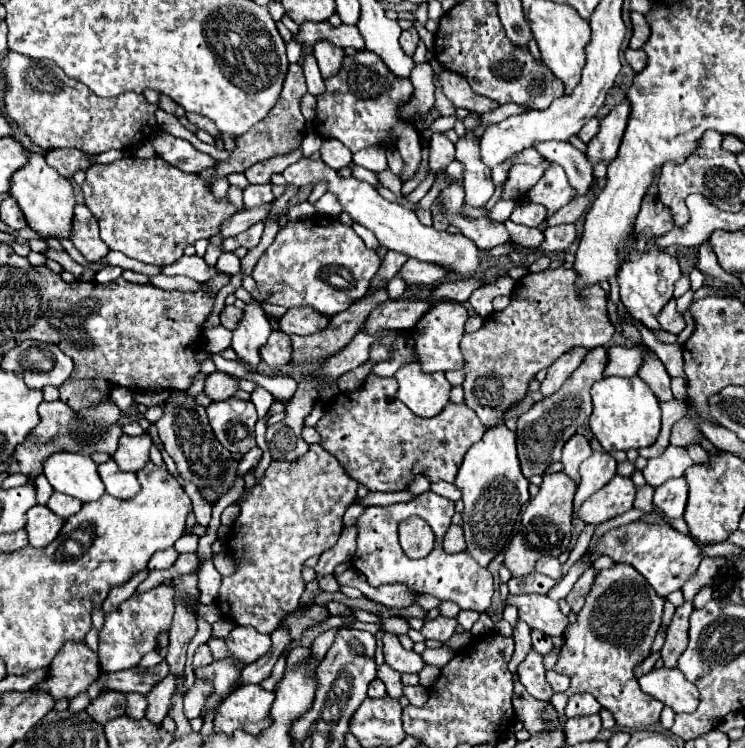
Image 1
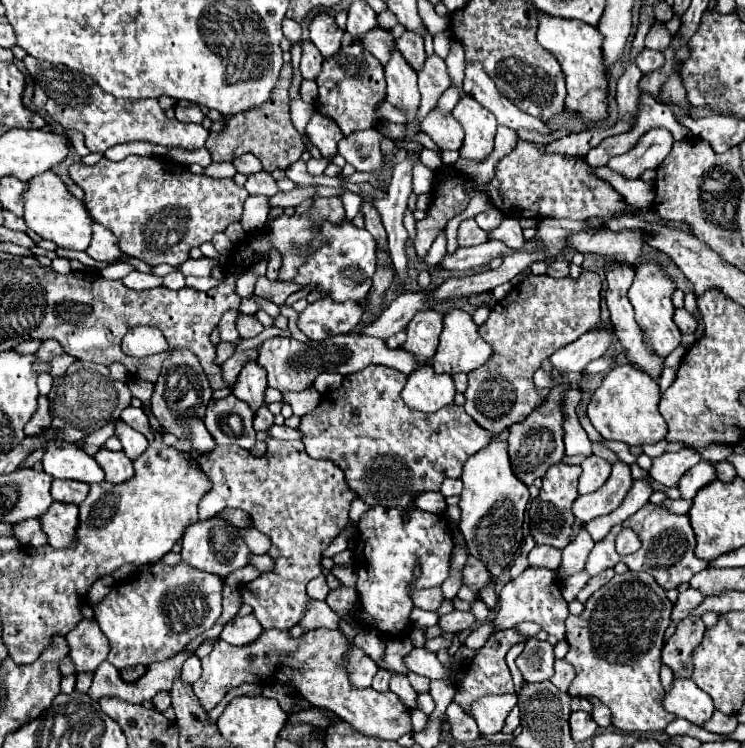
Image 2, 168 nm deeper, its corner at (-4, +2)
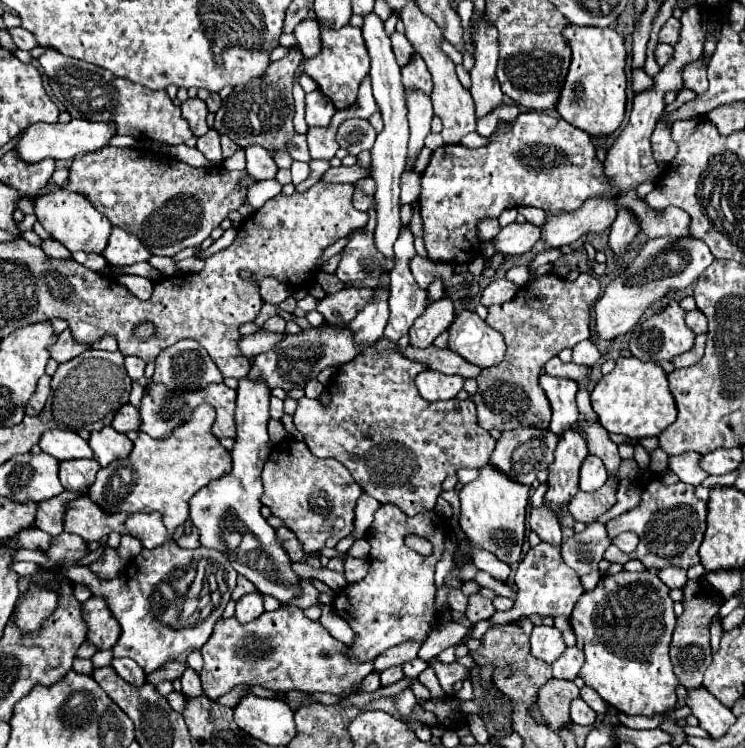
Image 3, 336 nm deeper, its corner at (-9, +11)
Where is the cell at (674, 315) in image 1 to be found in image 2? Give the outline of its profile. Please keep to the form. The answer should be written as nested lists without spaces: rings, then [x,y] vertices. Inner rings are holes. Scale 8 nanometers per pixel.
[[[678,308],[674,312],[674,322],[676,322],[676,326],[680,328],[682,334],[696,332],[696,320],[694,320],[694,316],[686,308]]]

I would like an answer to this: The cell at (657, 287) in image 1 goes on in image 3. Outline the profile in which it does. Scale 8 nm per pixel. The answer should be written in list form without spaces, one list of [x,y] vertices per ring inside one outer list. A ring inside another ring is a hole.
[[[673,301],[667,309],[643,321],[643,325],[639,325],[639,329],[635,329],[629,339],[631,355],[641,361],[663,361],[663,359],[671,361],[677,355],[689,351],[693,345],[695,345],[695,333],[685,325],[685,311],[677,305],[677,301]]]

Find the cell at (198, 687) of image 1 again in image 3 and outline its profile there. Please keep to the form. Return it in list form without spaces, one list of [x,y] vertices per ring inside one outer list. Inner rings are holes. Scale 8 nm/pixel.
[[[279,607],[273,613],[263,613],[255,621],[243,625],[235,621],[235,617],[219,619],[215,623],[213,635],[201,649],[205,667],[201,671],[201,685],[207,697],[215,699],[225,693],[229,693],[237,685],[261,685],[265,689],[287,693],[287,691],[303,691],[303,693],[351,693],[355,687],[361,685],[361,681],[371,673],[373,663],[351,663],[347,659],[347,647],[341,641],[335,641],[327,629],[319,621],[311,621],[303,615],[301,609],[291,607]]]

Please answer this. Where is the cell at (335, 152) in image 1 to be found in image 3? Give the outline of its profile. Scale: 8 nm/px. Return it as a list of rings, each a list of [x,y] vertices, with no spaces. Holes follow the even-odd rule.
[[[319,91],[305,95],[305,107],[309,127],[327,127],[335,113],[335,105],[331,105],[331,101],[327,101],[327,97],[323,97]]]

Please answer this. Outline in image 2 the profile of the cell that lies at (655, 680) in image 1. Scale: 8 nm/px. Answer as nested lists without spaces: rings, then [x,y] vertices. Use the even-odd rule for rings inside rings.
[[[674,678],[672,688],[664,694],[662,706],[678,718],[686,718],[696,726],[710,720],[714,712],[712,698],[706,692],[698,690],[690,678]]]

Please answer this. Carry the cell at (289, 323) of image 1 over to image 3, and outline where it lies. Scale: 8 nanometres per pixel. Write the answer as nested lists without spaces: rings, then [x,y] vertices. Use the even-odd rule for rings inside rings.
[[[349,287],[349,289],[343,289],[339,293],[333,293],[333,295],[327,295],[325,299],[321,299],[317,305],[317,311],[323,313],[325,321],[349,323],[363,309],[363,305],[367,305],[367,301],[371,301],[371,297],[375,297],[373,289]]]

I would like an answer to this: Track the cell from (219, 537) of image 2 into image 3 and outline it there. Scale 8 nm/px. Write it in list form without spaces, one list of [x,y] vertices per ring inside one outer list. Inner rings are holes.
[[[249,377],[239,379],[237,407],[235,407],[235,429],[237,429],[237,437],[235,437],[235,445],[231,449],[233,469],[223,479],[213,481],[211,485],[207,485],[205,489],[201,489],[199,493],[195,493],[191,497],[191,501],[189,501],[189,517],[191,517],[191,523],[197,525],[197,529],[201,531],[201,545],[225,553],[229,557],[233,569],[239,575],[243,575],[245,579],[249,579],[257,587],[259,593],[271,595],[281,605],[287,605],[291,601],[291,597],[299,597],[299,581],[301,579],[291,569],[291,559],[287,557],[285,549],[277,541],[277,531],[261,515],[261,495],[263,495],[261,469],[263,469],[267,457],[271,455],[271,441],[267,437],[269,397],[271,397],[271,391],[267,389],[267,385],[263,381],[251,381]],[[223,535],[231,535],[233,537],[233,543],[225,541]]]

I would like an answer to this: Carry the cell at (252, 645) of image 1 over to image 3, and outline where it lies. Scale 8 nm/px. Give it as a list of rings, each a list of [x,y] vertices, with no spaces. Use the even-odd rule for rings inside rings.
[[[253,591],[253,593],[247,593],[243,595],[239,601],[237,601],[237,611],[235,611],[235,617],[237,621],[241,623],[249,623],[253,621],[255,617],[259,617],[263,613],[263,595],[259,591]]]

